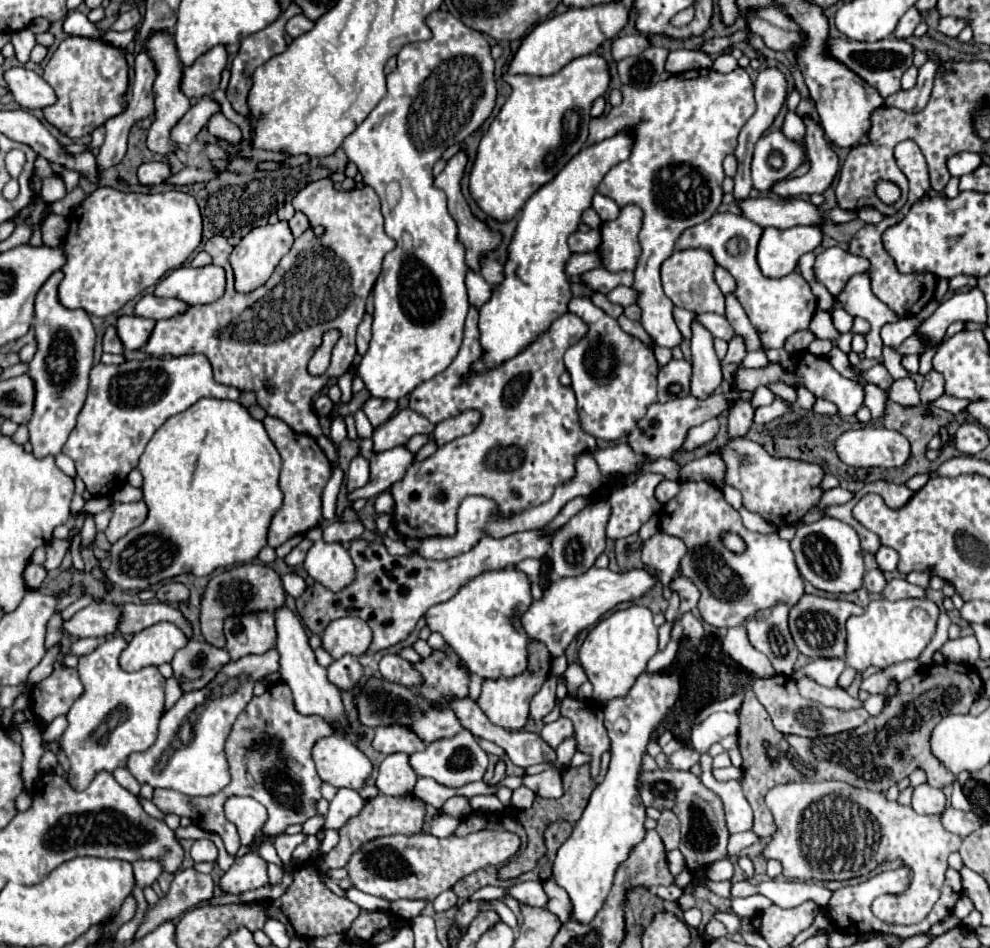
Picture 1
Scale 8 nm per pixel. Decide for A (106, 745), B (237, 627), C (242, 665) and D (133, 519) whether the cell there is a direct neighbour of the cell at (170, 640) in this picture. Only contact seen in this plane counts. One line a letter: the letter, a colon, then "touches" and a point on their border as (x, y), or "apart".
A: touches (131, 671)
B: apart
C: apart
D: apart

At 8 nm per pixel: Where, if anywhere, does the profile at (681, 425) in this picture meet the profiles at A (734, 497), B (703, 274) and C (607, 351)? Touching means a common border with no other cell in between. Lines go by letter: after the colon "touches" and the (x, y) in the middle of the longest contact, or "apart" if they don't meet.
A: apart
B: apart
C: touches (641, 418)

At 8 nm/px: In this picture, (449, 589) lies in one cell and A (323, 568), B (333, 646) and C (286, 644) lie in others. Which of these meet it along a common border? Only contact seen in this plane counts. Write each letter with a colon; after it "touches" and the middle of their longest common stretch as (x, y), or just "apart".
A: touches (348, 583)
B: touches (352, 616)
C: touches (300, 619)

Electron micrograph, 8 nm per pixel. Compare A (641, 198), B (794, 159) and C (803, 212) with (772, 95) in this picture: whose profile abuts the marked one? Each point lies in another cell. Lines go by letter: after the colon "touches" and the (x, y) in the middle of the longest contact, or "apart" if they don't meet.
A: touches (748, 119)
B: touches (751, 161)
C: touches (745, 198)

